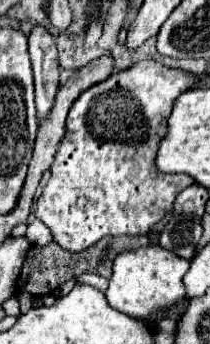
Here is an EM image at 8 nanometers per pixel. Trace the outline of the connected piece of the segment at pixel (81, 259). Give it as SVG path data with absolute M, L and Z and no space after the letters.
M103 237L95 245L91 245L89 249L85 249L81 253L69 253L69 251L61 249L55 241L51 241L47 247L31 247L29 255L25 257L25 263L23 263L23 269L21 269L21 277L17 281L17 289L19 291L29 291L29 293L41 297L41 295L53 293L67 279L77 277L77 275L87 273L87 271L109 279L111 277L113 259L121 251L127 251L131 247L141 247L141 245L147 245L145 237Z

